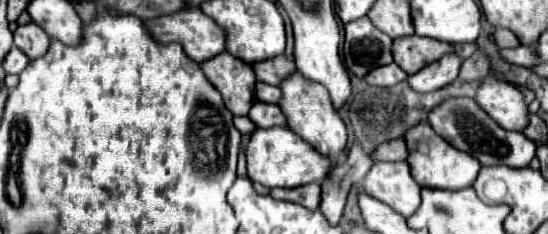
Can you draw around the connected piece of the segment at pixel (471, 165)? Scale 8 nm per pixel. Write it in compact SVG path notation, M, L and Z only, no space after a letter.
M421 121L421 125L413 125L413 129L409 129L409 133L405 133L403 139L409 145L407 163L411 167L411 175L421 187L457 191L473 185L481 169L479 161L469 157L469 153L461 153L459 149L453 149L453 145L449 145L443 137L437 137L437 133L433 133L427 121Z

